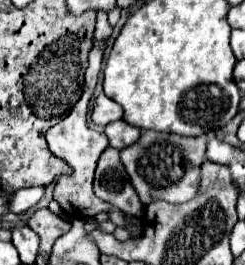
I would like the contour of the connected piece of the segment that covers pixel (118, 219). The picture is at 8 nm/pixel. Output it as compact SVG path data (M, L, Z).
M105 43L93 45L93 49L89 53L89 67L85 71L85 87L83 87L81 99L77 101L73 111L61 123L57 123L55 127L51 127L47 131L47 143L49 143L51 153L57 155L59 159L65 159L67 165L73 169L73 175L61 175L57 179L55 191L53 191L53 199L61 205L61 209L65 211L67 217L95 217L101 211L109 211L111 213L111 221L115 225L127 227L131 231L131 235L135 235L137 229L139 229L139 223L137 221L135 221L135 225L125 223L123 213L117 213L115 207L109 207L109 203L97 199L95 193L93 193L93 173L95 173L97 159L105 151L105 147L109 145L101 131L93 131L87 125L87 111L89 111L87 105L89 105L89 99L93 97L93 91L95 91L95 85L97 85L97 77L99 77L99 71L101 71L101 61L103 61L103 51L105 51Z

